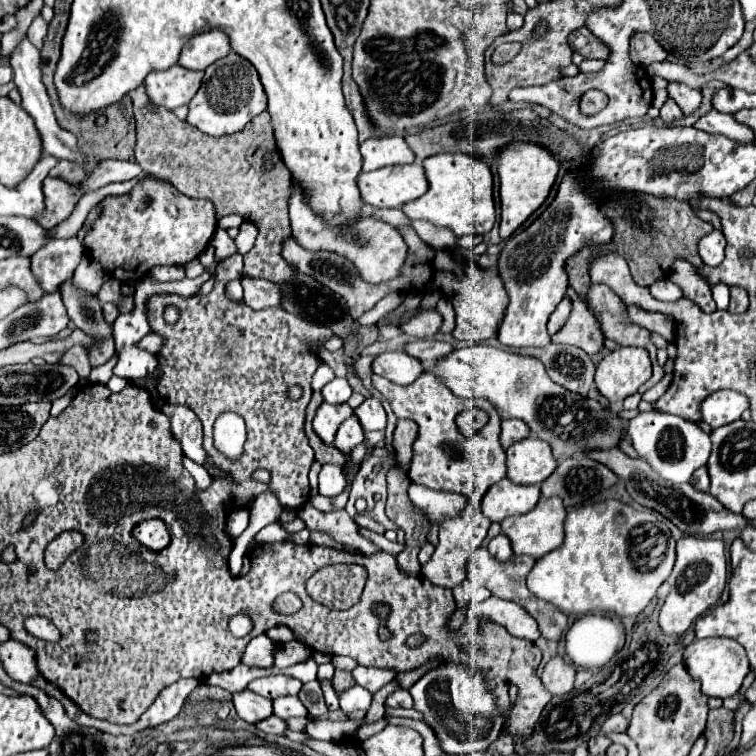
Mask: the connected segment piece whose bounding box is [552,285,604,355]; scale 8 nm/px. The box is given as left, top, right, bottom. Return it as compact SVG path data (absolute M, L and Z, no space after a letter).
M568 285L566 297L572 301L572 313L566 325L552 337L552 343L564 343L584 349L588 355L598 353L604 349L604 337L598 331L598 323L594 323L594 317L586 309L586 303L582 297Z

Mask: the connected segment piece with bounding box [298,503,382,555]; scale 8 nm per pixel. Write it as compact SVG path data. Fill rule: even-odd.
M304 503L298 511L300 519L306 523L308 529L316 531L326 531L330 533L336 541L352 545L360 549L364 555L374 555L380 553L382 549L372 543L368 537L364 537L356 525L356 521L346 513L346 511L332 511L332 513L322 513L314 509L310 503Z

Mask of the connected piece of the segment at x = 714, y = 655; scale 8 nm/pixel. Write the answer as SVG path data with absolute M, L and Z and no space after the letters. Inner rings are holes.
M712 637L712 639L696 639L686 647L684 653L686 669L690 669L690 675L702 681L702 693L706 697L732 697L740 691L744 677L750 673L750 665L746 659L746 653L742 651L742 645L728 637Z

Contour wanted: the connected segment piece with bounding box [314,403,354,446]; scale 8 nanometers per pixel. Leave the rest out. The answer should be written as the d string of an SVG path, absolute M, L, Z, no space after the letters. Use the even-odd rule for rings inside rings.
M322 403L320 409L316 411L314 417L314 431L316 435L326 443L333 445L336 429L342 421L346 421L352 415L352 407L348 403L340 403L340 405L330 405L330 403Z

